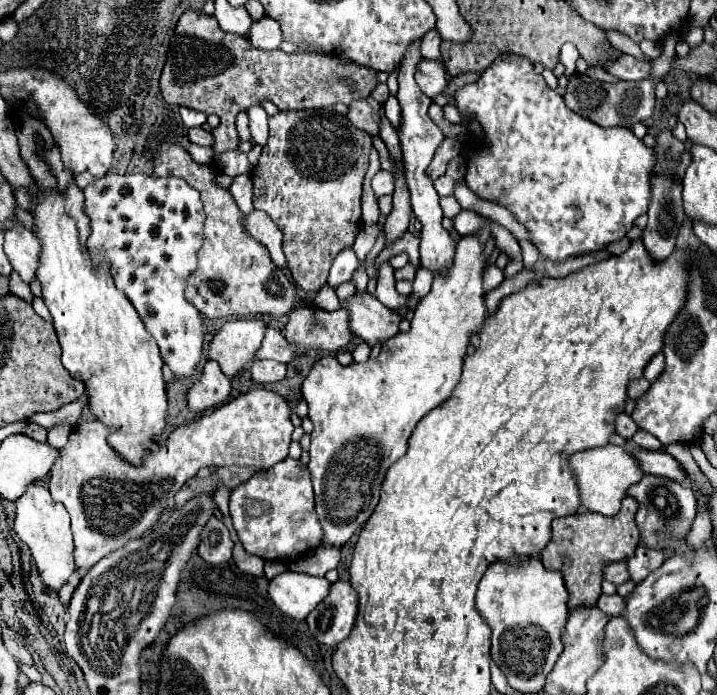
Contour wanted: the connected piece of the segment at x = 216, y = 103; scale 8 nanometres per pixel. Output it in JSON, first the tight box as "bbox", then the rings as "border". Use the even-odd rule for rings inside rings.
{"bbox":[161,10,377,154],"border":[[[187,10],[175,28],[173,40],[169,44],[167,62],[161,74],[161,94],[167,104],[187,106],[201,110],[205,114],[217,114],[221,124],[213,130],[213,150],[223,154],[227,150],[237,150],[239,136],[235,130],[235,116],[261,100],[271,100],[279,110],[309,110],[309,108],[333,108],[335,104],[351,104],[353,100],[367,98],[377,86],[375,70],[359,64],[341,64],[335,56],[309,56],[309,54],[285,54],[283,50],[257,50],[251,48],[249,38],[239,34],[223,32],[215,16],[207,16],[195,10]],[[345,80],[353,80],[349,86]]]}

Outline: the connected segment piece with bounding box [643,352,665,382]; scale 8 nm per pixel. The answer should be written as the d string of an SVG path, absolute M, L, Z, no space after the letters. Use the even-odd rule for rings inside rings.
M659 352L659 354L655 354L651 360L649 360L649 364L645 366L645 378L649 380L649 382L653 382L661 372L663 372L665 367L664 355Z

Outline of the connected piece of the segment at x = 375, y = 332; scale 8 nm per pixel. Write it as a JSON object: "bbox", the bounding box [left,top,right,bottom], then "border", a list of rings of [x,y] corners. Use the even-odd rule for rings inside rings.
{"bbox":[341,292,401,346],"border":[[[357,292],[349,300],[341,302],[341,306],[349,310],[351,332],[371,346],[399,333],[401,316],[383,306],[377,296],[369,292]]]}

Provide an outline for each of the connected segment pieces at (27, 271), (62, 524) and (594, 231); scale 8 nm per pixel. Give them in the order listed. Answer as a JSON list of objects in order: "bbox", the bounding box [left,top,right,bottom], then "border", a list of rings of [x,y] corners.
[{"bbox":[5,224,41,282],"border":[[[19,224],[5,230],[5,254],[13,270],[25,282],[31,282],[35,278],[35,270],[39,266],[39,252],[41,252],[41,244],[31,230]]]},{"bbox":[15,484,75,590],"border":[[[29,484],[25,494],[17,498],[15,504],[17,504],[17,516],[15,516],[17,536],[31,548],[43,584],[51,590],[59,590],[75,572],[73,536],[71,536],[69,514],[65,506],[61,506],[61,502],[53,502],[47,486],[43,484]]]},{"bbox":[455,60,657,262],"border":[[[495,60],[477,82],[463,86],[455,94],[455,106],[467,136],[471,136],[471,120],[477,120],[483,130],[483,138],[473,142],[467,158],[467,186],[479,198],[505,206],[527,228],[531,242],[545,260],[563,262],[603,250],[621,240],[633,228],[637,216],[647,212],[657,168],[655,152],[629,128],[601,128],[577,116],[545,84],[543,76],[533,72],[531,62]]]}]

